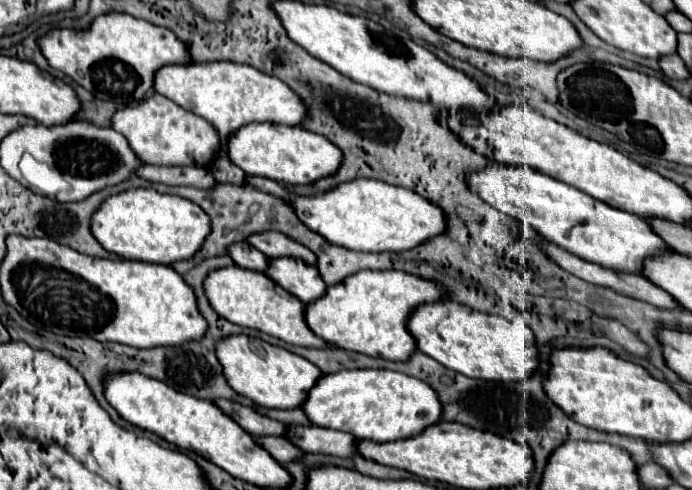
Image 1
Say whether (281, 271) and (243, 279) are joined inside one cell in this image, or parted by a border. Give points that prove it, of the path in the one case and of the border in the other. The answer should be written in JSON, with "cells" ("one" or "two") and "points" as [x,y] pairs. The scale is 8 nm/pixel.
{"cells":"two","points":[[264,273],[275,284],[284,288],[289,294],[292,294],[306,305]]}

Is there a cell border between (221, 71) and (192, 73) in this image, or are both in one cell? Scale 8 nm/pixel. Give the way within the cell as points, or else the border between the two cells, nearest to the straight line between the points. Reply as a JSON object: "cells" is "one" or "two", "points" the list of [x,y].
{"cells":"one","points":[[206,69]]}

